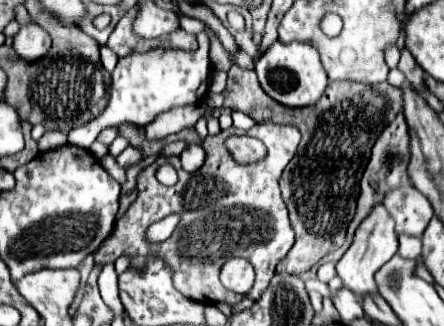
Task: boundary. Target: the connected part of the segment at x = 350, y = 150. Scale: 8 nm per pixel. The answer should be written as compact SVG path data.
M234 62L228 70L228 86L224 93L209 94L206 102L211 108L228 106L230 110L240 110L252 116L256 122L290 124L302 132L298 154L286 166L280 180L282 198L288 206L290 224L296 232L296 244L278 262L276 272L300 276L326 254L338 250L344 244L348 224L354 218L360 180L370 160L370 150L386 124L402 110L402 90L388 82L374 86L358 82L330 82L316 104L306 108L288 108L272 100L262 90L254 70L242 68Z

